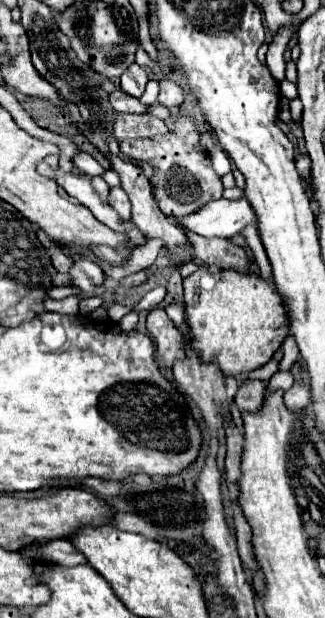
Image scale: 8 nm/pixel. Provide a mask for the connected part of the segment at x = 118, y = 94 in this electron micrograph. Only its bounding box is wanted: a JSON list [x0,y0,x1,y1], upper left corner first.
[108,90,146,114]

